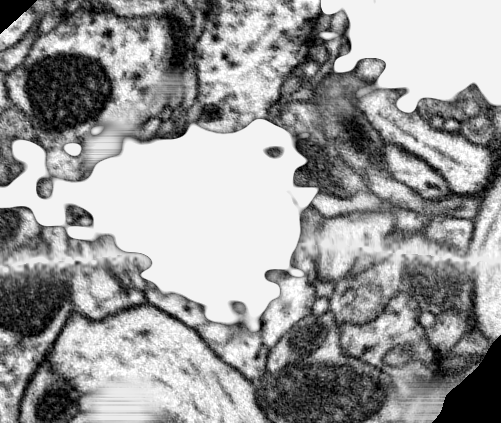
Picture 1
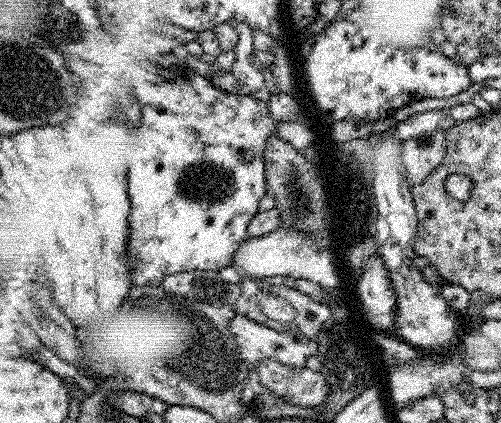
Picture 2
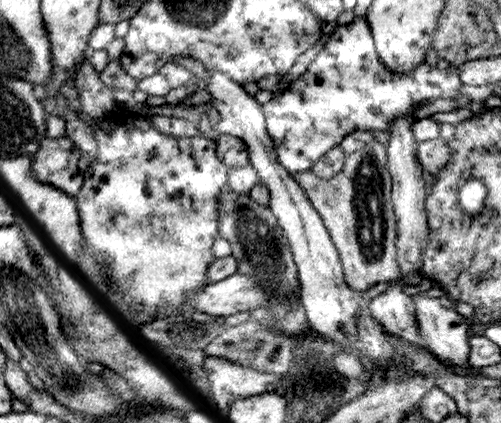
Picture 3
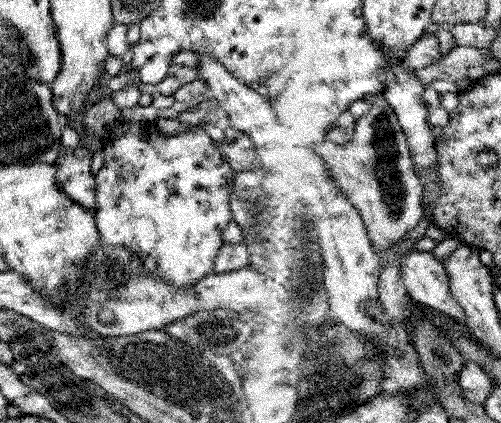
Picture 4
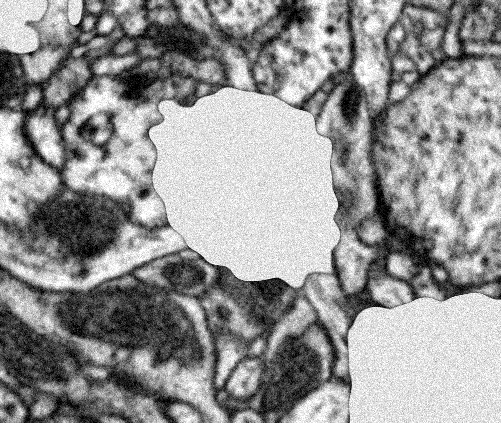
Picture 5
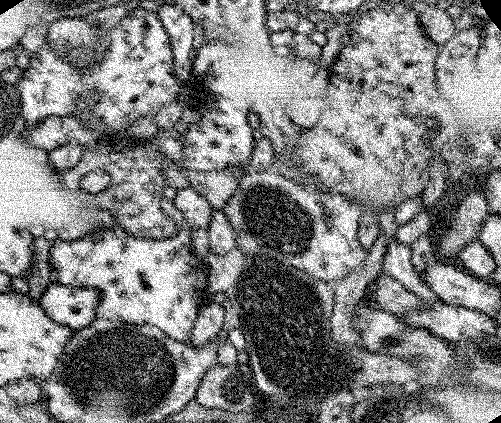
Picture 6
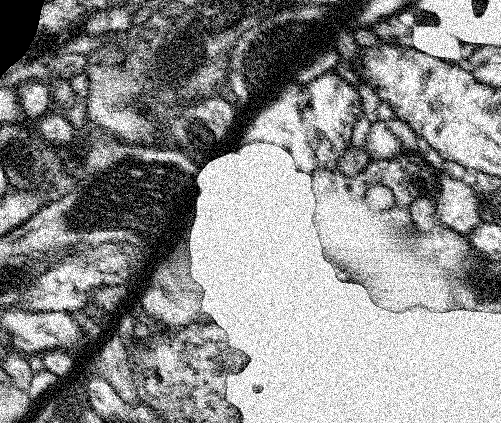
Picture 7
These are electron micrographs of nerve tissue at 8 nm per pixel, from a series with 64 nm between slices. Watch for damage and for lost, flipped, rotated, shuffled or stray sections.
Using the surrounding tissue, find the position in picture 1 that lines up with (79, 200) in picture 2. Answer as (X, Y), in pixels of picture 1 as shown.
(155, 356)

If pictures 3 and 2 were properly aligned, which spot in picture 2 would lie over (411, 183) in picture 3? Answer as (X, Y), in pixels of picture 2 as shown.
(394, 172)

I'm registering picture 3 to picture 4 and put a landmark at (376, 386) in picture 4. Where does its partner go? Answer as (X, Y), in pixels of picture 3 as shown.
(347, 397)

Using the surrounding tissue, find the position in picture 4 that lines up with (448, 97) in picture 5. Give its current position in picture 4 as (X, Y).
(484, 119)

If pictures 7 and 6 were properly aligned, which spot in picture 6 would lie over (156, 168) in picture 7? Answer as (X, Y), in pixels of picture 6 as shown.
(275, 387)

